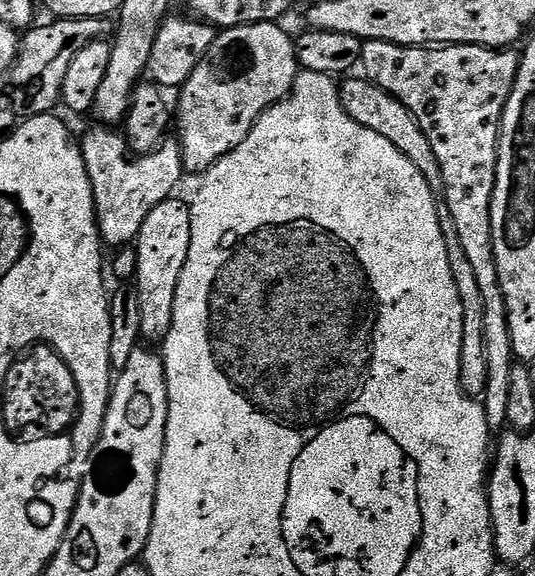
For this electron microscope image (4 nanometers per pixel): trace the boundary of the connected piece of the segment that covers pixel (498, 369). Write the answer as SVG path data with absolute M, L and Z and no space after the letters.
M367 41L362 46L361 68L365 76L388 91L420 123L438 164L437 176L442 177L440 193L446 196L444 208L452 211L452 220L456 223L456 232L460 235L460 244L464 246L464 255L472 263L472 271L480 286L480 295L484 298L484 355L488 358L488 383L486 396L481 398L486 412L486 422L492 431L507 428L508 391L512 383L512 367L516 364L512 335L508 327L508 307L504 303L504 291L500 287L500 275L496 271L496 255L492 243L492 195L496 183L496 163L498 162L498 132L502 126L504 107L508 95L514 86L518 74L517 52L505 49L488 49L485 45L443 45L441 47L407 47L393 45L387 41Z

